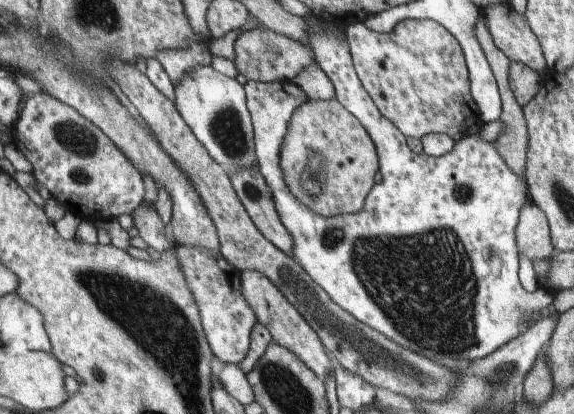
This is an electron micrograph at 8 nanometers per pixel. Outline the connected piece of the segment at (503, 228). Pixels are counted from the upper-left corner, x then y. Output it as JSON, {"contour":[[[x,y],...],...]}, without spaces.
{"contour":[[[319,65],[319,68],[329,77],[338,103],[343,105],[344,109],[360,122],[360,125],[362,125],[370,136],[377,153],[377,163],[379,172],[381,173],[381,181],[372,185],[372,189],[368,191],[368,195],[366,195],[366,199],[364,199],[364,207],[360,209],[360,213],[334,215],[334,217],[320,217],[320,215],[312,213],[308,207],[304,207],[302,202],[298,201],[298,199],[288,191],[288,187],[286,187],[284,183],[284,177],[282,177],[280,163],[278,163],[280,145],[282,145],[292,112],[308,99],[306,95],[304,95],[304,91],[292,82],[262,83],[247,81],[243,85],[243,89],[245,91],[246,109],[252,123],[256,169],[260,172],[260,175],[262,175],[270,190],[274,209],[278,214],[280,223],[283,223],[284,229],[286,229],[288,235],[292,237],[291,257],[293,260],[322,291],[325,291],[325,294],[328,295],[340,309],[347,311],[356,321],[371,327],[374,331],[380,333],[380,335],[384,335],[386,339],[390,339],[390,341],[403,347],[403,349],[413,351],[426,359],[441,361],[441,363],[443,363],[445,359],[454,361],[460,361],[460,359],[473,360],[486,357],[486,355],[490,355],[490,353],[496,351],[496,349],[500,349],[500,347],[506,345],[508,341],[516,339],[516,337],[524,333],[533,321],[537,319],[536,315],[538,315],[542,309],[552,307],[551,303],[553,299],[553,296],[549,292],[542,289],[539,289],[536,295],[524,291],[524,289],[520,287],[520,281],[518,281],[518,275],[516,274],[518,273],[518,253],[516,253],[514,229],[516,229],[516,223],[518,223],[518,213],[520,213],[520,209],[522,209],[522,203],[530,198],[528,184],[524,181],[524,174],[523,177],[514,175],[514,172],[506,167],[506,163],[504,163],[504,160],[500,157],[498,151],[496,151],[494,142],[484,141],[484,139],[478,135],[478,131],[470,137],[458,139],[456,143],[453,143],[452,149],[450,149],[448,153],[438,157],[428,157],[428,155],[424,153],[414,153],[405,143],[404,135],[402,135],[388,119],[380,115],[380,111],[376,109],[376,105],[374,105],[374,102],[368,97],[368,93],[364,91],[364,87],[362,87],[362,84],[358,81],[353,67],[338,67],[338,69],[332,69],[332,67],[326,67],[326,65]]]}

